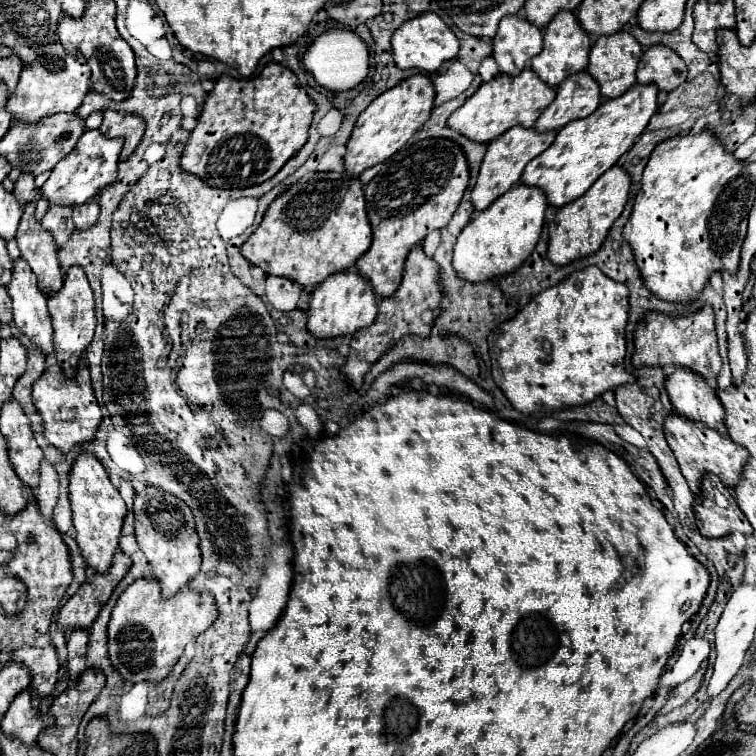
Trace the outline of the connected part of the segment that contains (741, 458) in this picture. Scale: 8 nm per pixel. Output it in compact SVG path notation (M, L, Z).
M671 413L667 415L665 419L665 437L667 437L667 443L671 447L671 451L675 453L677 457L677 463L681 467L681 473L685 477L685 481L689 483L691 491L695 495L701 493L701 477L703 473L715 473L725 487L735 487L739 477L741 477L741 469L749 457L747 449L743 445L737 445L731 441L729 435L723 435L719 433L717 429L711 429L703 423L695 423L695 421L689 421L687 417L683 415L677 415L677 413Z

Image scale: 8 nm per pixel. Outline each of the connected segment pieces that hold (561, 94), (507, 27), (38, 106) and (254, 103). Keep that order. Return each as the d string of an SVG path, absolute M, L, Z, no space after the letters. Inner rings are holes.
M585 71L571 75L557 87L557 97L537 119L535 131L559 131L575 119L589 117L599 105L601 93L593 77Z
M511 15L503 17L493 39L493 59L503 75L519 75L529 61L541 53L543 31L529 21Z
M57 39L41 49L39 61L23 65L19 83L7 101L7 111L21 121L39 121L51 113L73 113L79 109L89 89L91 69L87 69L87 61L83 61L83 55L69 55Z
M269 63L255 79L239 81L231 75L221 75L215 81L215 89L207 95L197 127L191 131L181 157L181 167L187 173L201 177L207 185L219 189L245 189L261 185L277 175L281 167L307 143L315 111L315 101L305 93L305 89L299 87L295 73L279 63Z

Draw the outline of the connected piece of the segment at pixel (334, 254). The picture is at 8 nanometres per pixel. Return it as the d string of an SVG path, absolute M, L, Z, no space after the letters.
M319 173L309 181L299 181L291 185L283 195L279 195L269 205L261 225L241 247L241 255L249 263L261 267L267 275L287 277L303 285L303 289L311 291L319 283L323 283L329 275L351 269L357 263L357 259L371 247L371 239L373 239L373 233L367 219L363 183L343 173Z

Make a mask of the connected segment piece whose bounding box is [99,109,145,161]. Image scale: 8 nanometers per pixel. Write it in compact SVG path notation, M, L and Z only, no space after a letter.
M113 109L103 111L103 125L99 127L99 131L107 137L123 137L125 145L121 151L121 161L125 161L135 147L139 145L143 133L145 133L145 121L139 115L127 115L127 113L119 113Z

